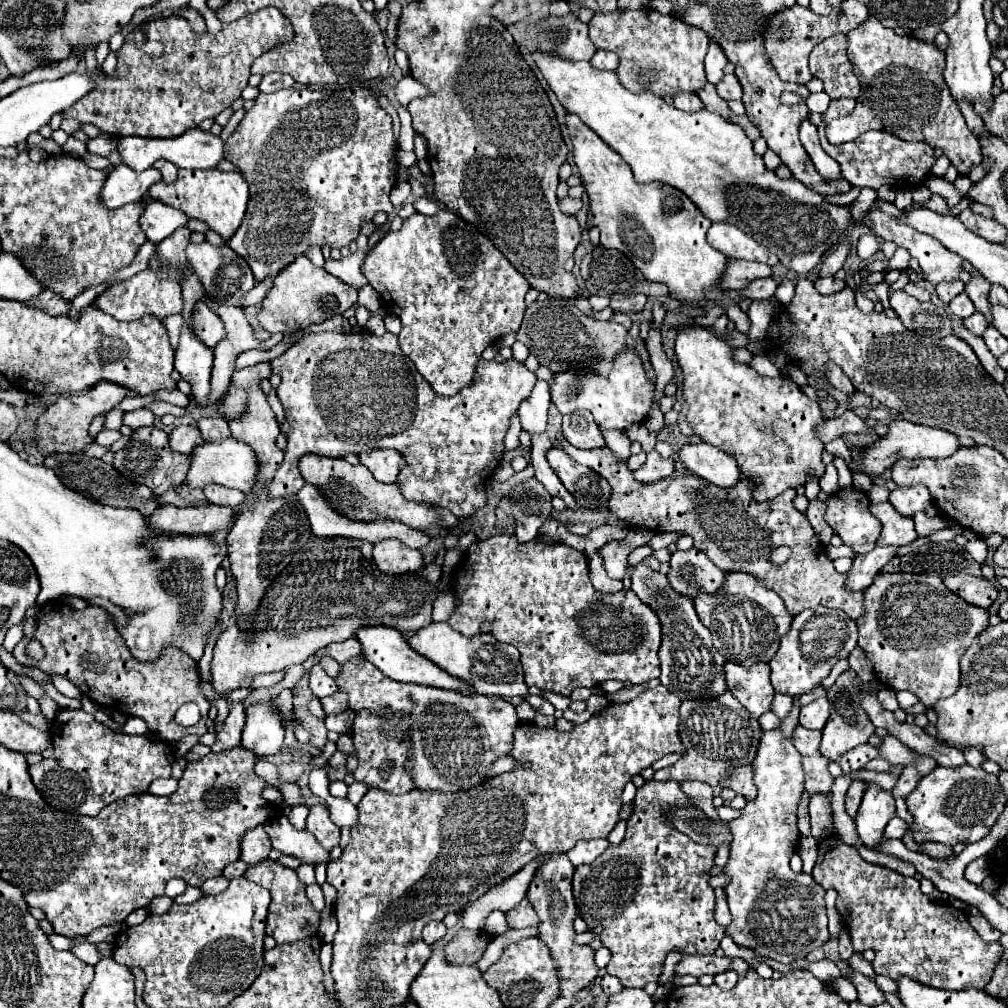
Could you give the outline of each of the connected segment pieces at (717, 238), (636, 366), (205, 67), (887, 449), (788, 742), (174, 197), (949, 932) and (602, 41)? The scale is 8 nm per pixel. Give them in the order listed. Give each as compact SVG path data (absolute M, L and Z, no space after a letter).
M712 223L708 231L708 243L730 259L750 259L768 265L778 263L776 255L770 255L766 247L762 247L750 235L746 235L744 231L730 223Z
M626 351L616 355L616 365L606 377L594 375L592 371L554 375L554 381L550 383L550 393L552 403L562 415L574 413L578 409L588 409L594 415L594 421L600 425L600 429L626 429L630 423L640 423L646 419L648 409L652 405L654 385L646 379L638 353Z
M266 7L252 15L244 15L232 23L224 23L222 31L216 35L194 33L190 23L176 15L146 21L126 35L124 45L116 53L118 77L112 79L100 75L100 87L84 95L84 99L76 101L76 105L72 105L72 111L64 111L64 117L78 119L80 123L92 123L98 129L102 129L102 133L120 135L120 137L126 135L178 137L188 129L198 127L200 121L216 117L226 107L230 107L232 101L238 99L244 87L248 85L250 65L254 63L254 59L258 59L264 51L288 43L292 39L294 39L294 29L290 21L276 7Z
M906 419L900 421L892 421L888 425L888 435L882 437L878 443L874 443L872 447L860 451L854 449L852 451L852 469L858 469L866 475L880 475L884 469L892 467L898 459L906 457L906 459L920 459L920 457L930 457L930 459L944 459L954 455L960 449L960 441L954 433L944 431L944 429L936 429L936 427L926 427L926 425L914 425Z
M776 727L772 731L762 731L752 769L758 795L746 803L738 819L728 823L732 845L724 873L730 875L732 881L724 891L732 923L726 927L726 933L736 945L752 947L762 957L790 963L806 957L830 939L826 907L820 903L822 887L806 875L792 873L788 865L800 839L796 813L804 791L802 755L792 739L784 737L782 729Z
M180 169L178 179L174 183L158 181L150 187L148 195L170 207L184 211L188 217L204 221L212 231L220 233L224 241L228 241L234 231L240 227L240 221L246 213L246 203L250 199L248 183L238 171L220 171L220 169Z
M830 835L818 843L818 861L814 865L812 877L824 889L838 891L836 909L838 909L844 925L850 931L854 951L874 949L876 959L872 961L872 965L878 975L886 975L892 979L910 977L924 985L930 985L936 989L948 989L948 991L962 991L962 989L970 989L970 987L982 989L990 981L992 971L994 971L996 963L1000 961L1002 945L998 941L996 943L982 941L980 935L970 925L964 911L960 911L948 903L942 903L942 905L932 903L920 891L920 883L916 877L904 877L888 867L864 861L856 847L842 843L834 835Z
M652 9L596 11L588 27L590 39L598 49L614 51L620 57L620 67L616 71L630 91L650 89L660 97L672 97L676 91L696 93L706 83L704 57L710 39L704 31L688 27L672 15L662 15Z

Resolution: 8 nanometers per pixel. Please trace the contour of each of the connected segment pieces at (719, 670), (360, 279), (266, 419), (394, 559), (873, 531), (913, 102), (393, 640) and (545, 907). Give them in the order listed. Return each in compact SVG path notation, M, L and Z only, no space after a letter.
M642 563L632 567L632 587L634 593L656 611L662 623L662 645L658 651L662 661L660 683L668 687L674 695L678 695L682 701L716 699L716 695L730 691L724 677L726 659L714 649L710 631L700 623L694 611L694 603L690 599L684 599L682 595L676 595L676 591L668 587L666 575L656 573Z
M358 235L356 245L358 245L356 253L350 253L350 255L340 257L340 259L332 259L332 257L326 259L324 269L326 269L330 275L338 277L340 281L348 283L350 287L360 289L362 285L368 283L366 277L364 277L362 271L360 271L360 265L364 263L364 257L366 257L366 251L368 251L368 237L366 237L366 235Z
M258 383L248 385L246 393L248 393L248 399L246 399L244 413L230 419L228 425L230 425L230 431L236 439L248 443L256 451L256 455L260 459L260 483L256 483L254 489L264 489L264 483L268 483L268 479L272 479L276 467L282 463L282 457L284 457L284 453L276 447L276 437L280 435L280 427L278 427L278 419L276 419L274 411L270 409L270 405L266 401L266 395L260 389L260 385Z
M386 539L374 545L374 563L388 575L418 571L422 567L422 553L396 539Z
M854 487L836 491L826 501L826 523L854 553L872 551L880 535L880 521L870 515L868 503L868 495Z
M868 17L864 25L848 33L848 59L862 83L856 107L844 119L834 119L826 127L832 145L842 145L866 131L886 131L904 141L924 141L942 149L960 175L968 175L974 163L982 163L982 147L978 137L966 127L966 121L948 95L944 83L944 51L934 43L914 37L900 37L886 29L878 19Z
M368 627L368 631L360 631L360 635L356 635L356 639L362 643L362 655L376 665L384 675L388 675L394 681L406 681L406 683L418 683L418 685L430 685L430 687L440 687L440 689L452 689L452 691L470 691L474 693L474 687L468 685L466 681L446 673L444 669L436 667L436 663L432 663L430 659L426 659L424 655L416 653L406 639L402 637L402 633L392 631L388 627Z
M556 853L550 855L536 871L526 899L532 903L532 907L536 909L538 917L542 919L538 931L540 931L540 939L550 947L558 971L560 971L560 979L562 979L562 995L570 997L576 995L580 989L588 987L596 977L598 977L598 967L594 965L594 951L588 945L576 945L574 943L574 919L578 915L576 911L576 903L572 897L572 875L574 875L574 865L570 863L570 859L564 853Z

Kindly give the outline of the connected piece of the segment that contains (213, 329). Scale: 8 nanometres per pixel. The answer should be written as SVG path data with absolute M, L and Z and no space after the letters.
M204 301L196 305L196 313L192 315L192 329L196 331L196 335L200 335L200 339L204 339L210 349L226 337L222 319Z

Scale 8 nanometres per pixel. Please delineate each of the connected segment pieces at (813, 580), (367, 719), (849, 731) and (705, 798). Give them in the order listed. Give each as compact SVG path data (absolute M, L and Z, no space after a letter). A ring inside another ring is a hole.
M562 437L562 445L564 451L578 461L580 465L588 465L592 467L598 475L602 475L610 485L612 485L612 499L608 503L612 515L620 521L624 521L628 527L644 527L650 531L676 531L682 535L690 535L694 539L694 547L698 551L704 551L704 555L722 571L732 573L732 571L744 571L754 575L758 581L762 581L768 589L774 589L782 601L786 603L786 609L792 615L798 615L804 609L816 609L818 605L824 607L834 607L844 611L850 619L860 619L864 615L864 591L850 591L846 587L846 573L838 573L832 565L832 561L828 559L824 545L820 543L820 539L816 537L812 525L808 523L808 519L794 507L794 497L796 491L788 489L782 495L778 495L776 499L768 501L768 503L756 503L750 495L752 485L748 485L746 481L738 481L734 487L716 487L712 483L708 483L706 479L694 475L692 471L676 471L672 477L662 479L662 481L654 481L654 483L636 483L632 471L628 469L626 461L618 459L608 447L600 447L600 449L576 449L572 447L564 437ZM776 547L790 547L792 555L790 559L776 567L770 563L770 553Z
M368 713L356 715L354 727L352 727L352 741L358 751L356 753L358 767L353 772L356 781L366 783L368 787L392 791L396 795L414 789L410 773L404 771L406 743L400 743L400 739L386 739L386 735L380 735L380 719L376 719L376 715L368 715Z
M852 669L844 671L836 683L828 689L828 701L830 701L830 719L824 727L824 735L822 735L822 745L820 751L822 755L826 755L830 761L836 761L838 755L842 755L844 751L848 751L850 747L858 747L862 743L868 741L868 737L874 733L874 725L868 717L868 713L864 711L862 703L860 703L860 693L870 693L876 695L884 685L878 683L876 679L870 681L862 681Z
M685 781L681 783L681 789L705 814L707 814L710 820L715 823L724 824L713 806L712 801L714 795L710 785L700 781Z

